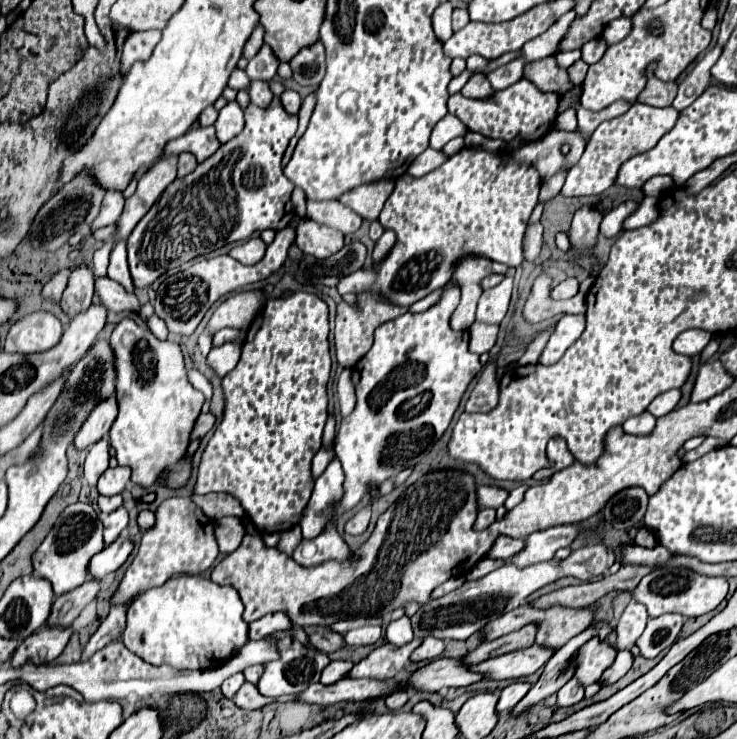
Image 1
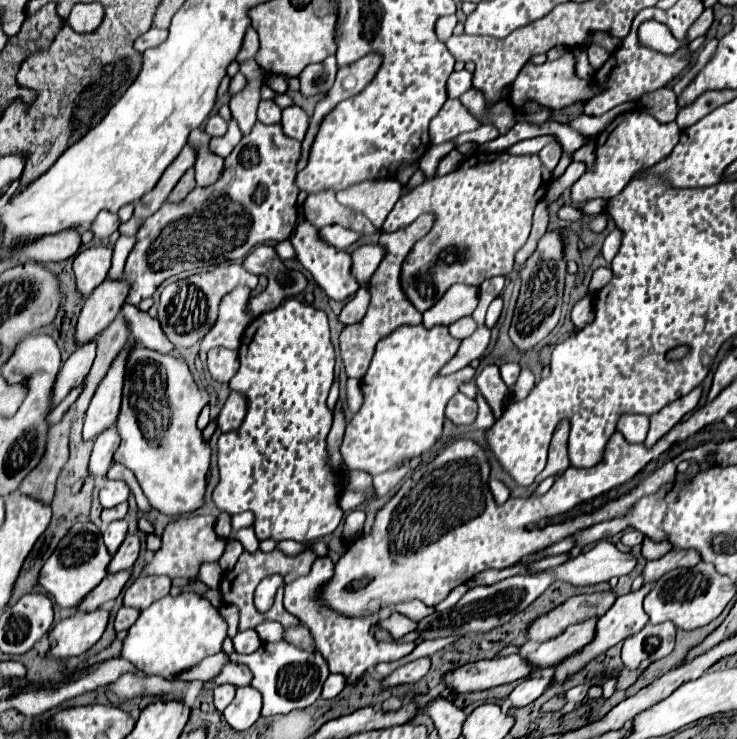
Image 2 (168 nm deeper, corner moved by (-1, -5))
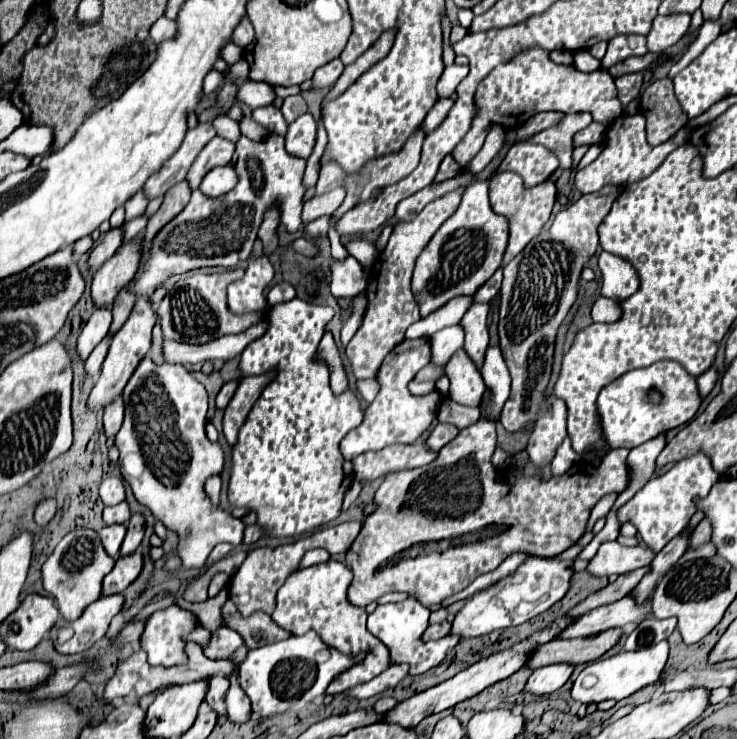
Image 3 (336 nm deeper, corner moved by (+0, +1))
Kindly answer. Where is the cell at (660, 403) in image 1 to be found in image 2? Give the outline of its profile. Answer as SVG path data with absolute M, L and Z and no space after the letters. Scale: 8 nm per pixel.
M696 386L690 394L682 396L680 400L674 400L666 408L662 408L660 412L652 414L650 416L650 432L644 440L644 446L652 448L666 432L670 432L688 412L692 412L698 406L700 396L702 396L702 386Z

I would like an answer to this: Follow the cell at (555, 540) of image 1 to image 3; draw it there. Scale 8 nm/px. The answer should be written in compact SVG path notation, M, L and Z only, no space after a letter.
M705 454L689 456L681 462L677 462L667 474L653 476L629 502L625 502L617 510L617 520L621 524L631 522L637 526L639 536L645 540L645 544L658 553L661 548L681 530L687 526L689 518L695 514L693 510L693 496L705 496L705 492L711 490L713 482L719 478L719 474L711 468L709 458Z

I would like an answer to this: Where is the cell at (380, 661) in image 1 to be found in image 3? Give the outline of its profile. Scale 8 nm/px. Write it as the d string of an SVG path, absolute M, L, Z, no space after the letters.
M529 558L513 574L509 574L507 578L499 580L497 584L475 594L457 612L449 634L461 636L461 638L483 636L483 634L489 634L499 628L523 624L523 622L531 620L533 616L549 610L569 590L569 580L573 574L571 564L573 562L561 562L561 560L549 560L549 558Z

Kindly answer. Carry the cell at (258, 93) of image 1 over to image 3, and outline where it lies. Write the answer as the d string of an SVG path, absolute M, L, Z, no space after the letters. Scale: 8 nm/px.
M269 104L269 106L261 106L261 108L255 108L255 110L251 112L251 118L253 118L255 122L259 122L261 126L265 126L269 132L285 134L285 130L287 130L287 122L285 122L281 110L275 108L273 104Z

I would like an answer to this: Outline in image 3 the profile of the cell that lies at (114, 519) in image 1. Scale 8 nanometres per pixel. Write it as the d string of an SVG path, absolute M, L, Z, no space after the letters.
M111 524L111 526L103 526L99 530L99 538L103 542L103 548L109 556L113 558L119 558L119 548L121 548L121 542L123 542L123 536L125 536L125 524Z

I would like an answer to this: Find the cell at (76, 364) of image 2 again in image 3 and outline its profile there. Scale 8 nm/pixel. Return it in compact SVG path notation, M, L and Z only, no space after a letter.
M101 308L101 310L93 312L93 316L85 324L85 328L77 340L77 354L81 360L89 358L93 348L105 338L105 334L109 332L109 322L111 322L111 310L109 308Z

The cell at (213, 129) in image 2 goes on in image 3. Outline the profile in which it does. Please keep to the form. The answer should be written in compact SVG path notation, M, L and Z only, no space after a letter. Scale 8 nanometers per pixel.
M217 116L217 118L213 120L213 126L215 126L215 130L217 130L219 136L229 138L229 140L233 140L233 142L237 142L237 138L241 136L239 124L237 124L235 120L227 118L227 116Z

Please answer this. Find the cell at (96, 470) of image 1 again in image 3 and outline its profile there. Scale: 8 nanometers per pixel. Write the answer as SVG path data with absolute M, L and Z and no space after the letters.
M117 398L115 402L111 402L105 412L103 412L103 428L105 428L105 436L111 438L119 432L123 424L123 402L121 398Z

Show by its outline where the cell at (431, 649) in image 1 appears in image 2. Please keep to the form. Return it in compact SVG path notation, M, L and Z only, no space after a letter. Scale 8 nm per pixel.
M418 658L414 662L408 662L408 664L396 668L390 676L382 678L382 690L400 686L400 684L414 684L428 672L428 668L430 668L430 658Z

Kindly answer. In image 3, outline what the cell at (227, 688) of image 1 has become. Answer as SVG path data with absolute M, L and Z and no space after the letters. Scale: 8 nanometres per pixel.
M217 676L217 678L211 678L209 680L209 692L207 692L207 702L213 706L217 704L219 700L225 698L225 692L229 688L229 678L225 676Z

